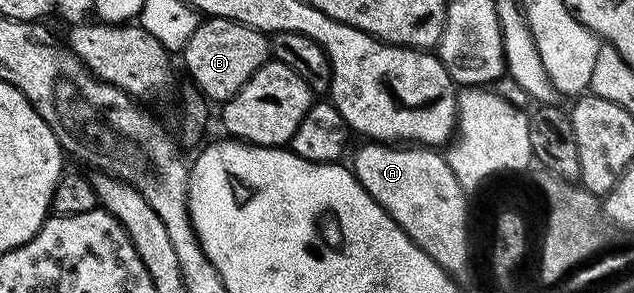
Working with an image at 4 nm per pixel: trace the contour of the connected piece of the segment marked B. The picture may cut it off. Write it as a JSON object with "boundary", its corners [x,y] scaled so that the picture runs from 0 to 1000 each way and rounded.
{"boundary":[[[323,58],[311,72],[300,137],[287,174],[290,225],[303,263],[301,290],[334,355],[361,348],[371,321],[413,232],[426,198],[426,130],[413,102],[402,102],[361,61]]]}

